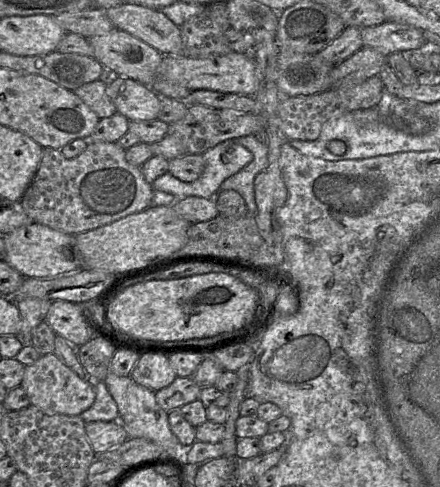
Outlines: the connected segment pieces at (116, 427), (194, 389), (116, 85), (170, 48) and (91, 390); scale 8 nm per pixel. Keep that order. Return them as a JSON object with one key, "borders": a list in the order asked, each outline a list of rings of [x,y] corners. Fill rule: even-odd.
{"borders":[[[[119,420],[89,422],[85,424],[85,431],[96,454],[117,447],[129,438]]],[[[177,376],[170,385],[155,391],[155,397],[159,406],[169,413],[199,399],[200,391],[201,387],[191,377]]],[[[127,77],[107,78],[106,93],[117,112],[129,121],[158,119],[161,96],[149,87]]],[[[124,3],[105,10],[115,28],[147,43],[162,55],[183,55],[184,44],[180,27],[161,10]]],[[[53,353],[42,355],[35,363],[25,366],[20,386],[26,391],[32,406],[48,415],[77,416],[92,406],[96,398],[94,382],[80,378]]]]}

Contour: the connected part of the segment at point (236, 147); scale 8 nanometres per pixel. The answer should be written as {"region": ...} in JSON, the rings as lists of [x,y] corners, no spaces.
{"region":[[[225,140],[202,155],[205,168],[197,180],[183,182],[167,172],[154,180],[154,190],[173,194],[176,200],[188,196],[214,199],[222,182],[239,172],[253,159],[251,151],[233,140]]]}

